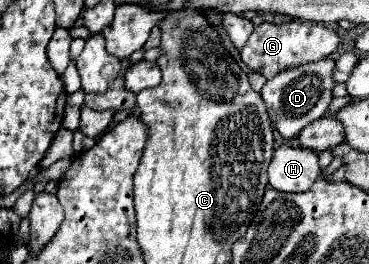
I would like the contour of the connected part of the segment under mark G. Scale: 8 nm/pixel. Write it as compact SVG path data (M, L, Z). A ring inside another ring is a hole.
M264 20L260 26L254 28L240 56L250 70L262 74L266 80L272 80L282 70L328 58L332 52L336 52L338 46L340 46L340 36L322 24L298 22L298 20L276 24L276 22Z

